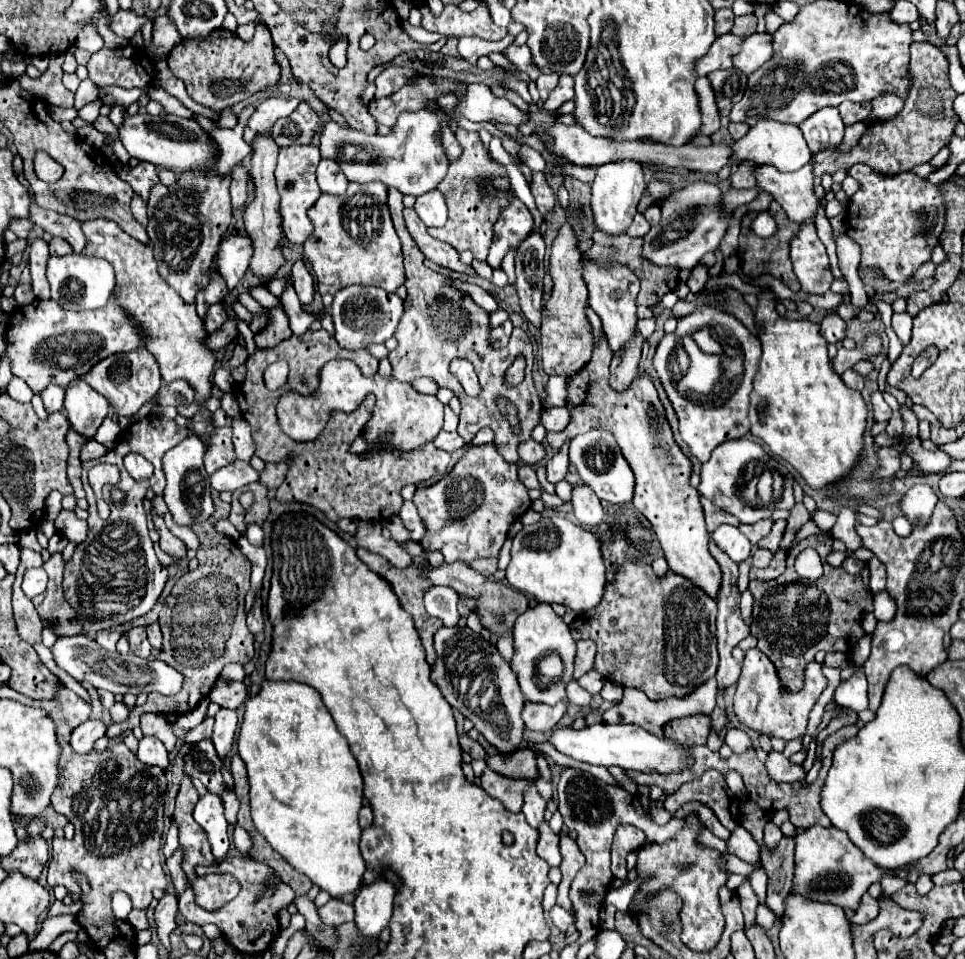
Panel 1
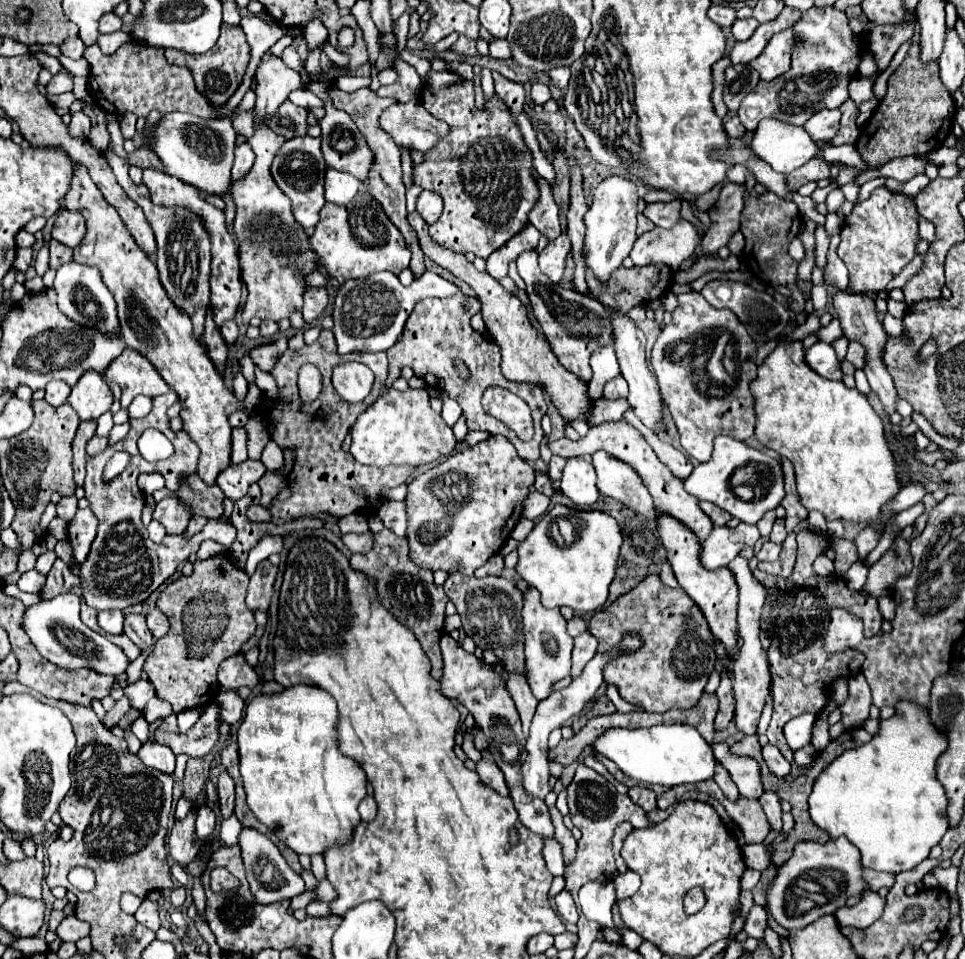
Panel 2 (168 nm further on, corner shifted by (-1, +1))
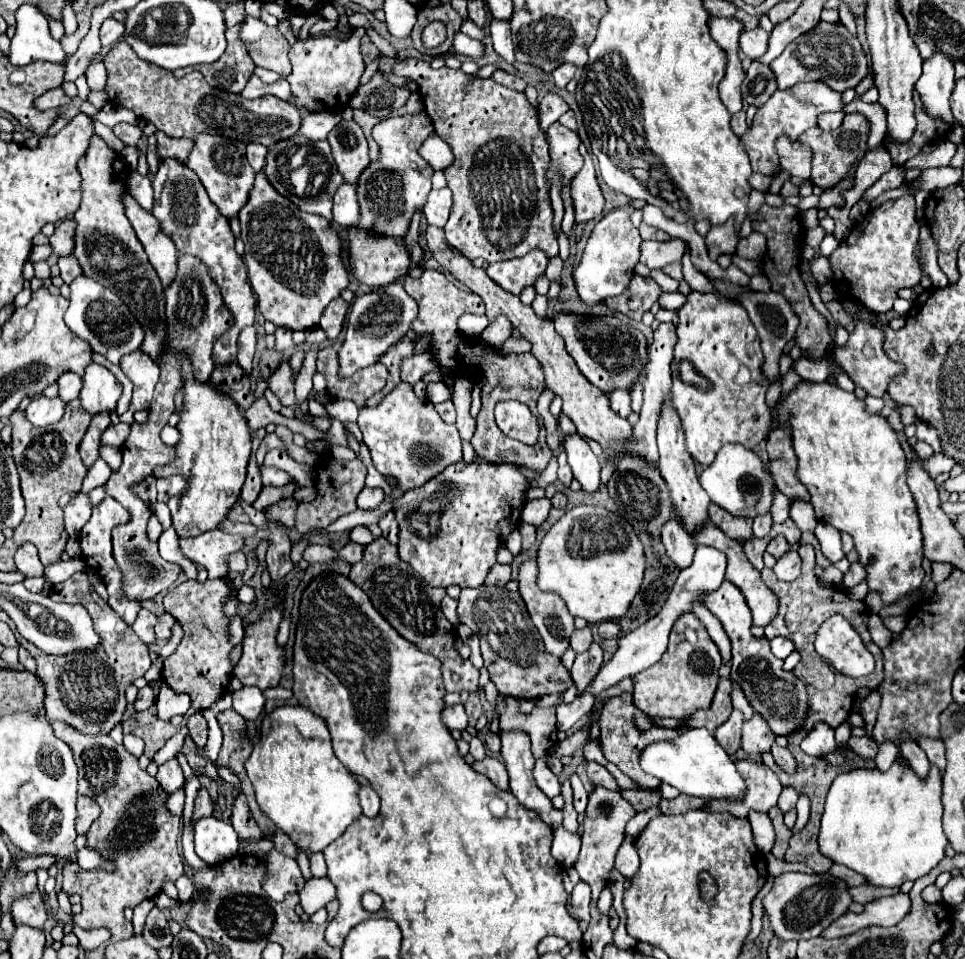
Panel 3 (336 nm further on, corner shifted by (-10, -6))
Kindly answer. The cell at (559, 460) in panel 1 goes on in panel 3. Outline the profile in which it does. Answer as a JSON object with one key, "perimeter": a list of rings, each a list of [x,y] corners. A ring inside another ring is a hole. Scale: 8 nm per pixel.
{"perimeter":[[[561,452],[561,454],[557,456],[557,460],[559,460],[559,480],[561,480],[565,486],[569,486],[569,484],[571,484],[571,480],[573,480],[573,474],[571,474],[569,464],[567,464],[565,452]]]}

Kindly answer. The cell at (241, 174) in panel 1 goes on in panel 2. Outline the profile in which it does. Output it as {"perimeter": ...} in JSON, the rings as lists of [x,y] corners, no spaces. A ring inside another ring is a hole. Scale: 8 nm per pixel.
{"perimeter":[[[242,143],[236,147],[236,161],[234,161],[234,167],[232,167],[232,179],[240,179],[244,173],[250,171],[254,163],[254,151],[248,143]]]}

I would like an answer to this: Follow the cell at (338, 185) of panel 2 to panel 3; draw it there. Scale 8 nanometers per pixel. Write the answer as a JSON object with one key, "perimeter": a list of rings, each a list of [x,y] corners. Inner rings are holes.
{"perimeter":[[[343,182],[333,196],[333,220],[339,226],[351,226],[359,222],[359,198],[355,196],[355,184]]]}

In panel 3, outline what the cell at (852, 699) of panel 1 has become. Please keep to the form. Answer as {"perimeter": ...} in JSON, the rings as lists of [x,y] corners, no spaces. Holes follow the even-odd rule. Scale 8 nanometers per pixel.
{"perimeter":[[[907,740],[907,744],[899,744],[899,750],[901,750],[901,756],[909,762],[909,766],[921,776],[925,778],[927,772],[929,772],[929,760],[925,756],[925,752],[917,746],[915,740]]]}

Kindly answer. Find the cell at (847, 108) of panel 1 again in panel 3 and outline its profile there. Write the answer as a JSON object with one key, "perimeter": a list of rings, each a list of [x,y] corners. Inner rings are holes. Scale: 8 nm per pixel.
{"perimeter":[[[845,114],[843,124],[837,130],[831,130],[831,132],[825,132],[821,128],[811,128],[811,130],[803,132],[799,136],[799,140],[813,148],[813,174],[811,174],[813,184],[827,190],[827,188],[835,186],[841,178],[845,178],[851,164],[865,156],[865,136],[867,136],[867,132],[869,132],[869,122],[861,114]]]}

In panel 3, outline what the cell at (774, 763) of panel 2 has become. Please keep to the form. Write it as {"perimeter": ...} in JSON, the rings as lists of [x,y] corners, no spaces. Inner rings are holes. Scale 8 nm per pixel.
{"perimeter":[[[773,744],[773,748],[771,748],[771,754],[773,754],[773,758],[775,758],[777,766],[781,766],[781,768],[783,768],[787,774],[795,774],[797,762],[795,762],[793,754],[791,754],[787,748],[781,748],[781,746]]]}

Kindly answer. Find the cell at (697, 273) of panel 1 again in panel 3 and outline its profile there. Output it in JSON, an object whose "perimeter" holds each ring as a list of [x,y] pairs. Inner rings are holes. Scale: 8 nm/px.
{"perimeter":[[[727,220],[723,226],[713,226],[705,236],[705,244],[713,260],[721,254],[733,254],[737,250],[737,242],[739,236],[735,230],[735,220]]]}

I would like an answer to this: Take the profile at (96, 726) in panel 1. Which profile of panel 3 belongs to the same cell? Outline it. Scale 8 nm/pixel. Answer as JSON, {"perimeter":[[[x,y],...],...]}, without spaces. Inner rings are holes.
{"perimeter":[[[149,686],[141,688],[139,694],[137,694],[137,700],[135,700],[135,704],[133,704],[135,710],[137,710],[137,712],[143,712],[143,710],[151,708],[151,706],[153,706],[153,698],[155,698],[155,690],[153,690],[153,688],[149,688]]]}

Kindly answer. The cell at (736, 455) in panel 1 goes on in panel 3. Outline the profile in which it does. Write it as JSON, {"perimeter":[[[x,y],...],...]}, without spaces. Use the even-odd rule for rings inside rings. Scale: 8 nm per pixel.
{"perimeter":[[[725,444],[719,450],[715,462],[703,470],[703,474],[699,476],[699,482],[703,490],[709,494],[711,502],[715,502],[723,510],[739,518],[755,518],[755,516],[761,516],[763,512],[769,512],[773,504],[773,492],[777,490],[771,470],[767,470],[767,466],[761,462],[761,458],[755,452],[743,448],[741,444]],[[747,478],[753,478],[759,482],[759,492],[755,496],[747,494],[747,490],[741,488]]]}

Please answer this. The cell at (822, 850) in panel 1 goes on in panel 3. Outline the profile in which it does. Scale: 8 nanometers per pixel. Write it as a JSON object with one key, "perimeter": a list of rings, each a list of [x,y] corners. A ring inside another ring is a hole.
{"perimeter":[[[787,872],[775,878],[773,888],[763,898],[763,906],[769,914],[773,932],[783,940],[807,940],[819,936],[833,920],[845,914],[853,898],[849,896],[849,886],[845,880],[823,872],[823,874],[801,874]]]}

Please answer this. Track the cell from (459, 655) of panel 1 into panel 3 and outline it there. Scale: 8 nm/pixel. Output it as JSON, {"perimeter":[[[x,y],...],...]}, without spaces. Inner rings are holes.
{"perimeter":[[[499,732],[501,736],[501,756],[505,760],[509,772],[509,786],[511,794],[517,798],[519,804],[539,814],[539,818],[557,830],[561,826],[563,814],[553,808],[551,800],[537,788],[533,780],[533,764],[535,758],[531,754],[531,742],[527,740],[525,732]]]}

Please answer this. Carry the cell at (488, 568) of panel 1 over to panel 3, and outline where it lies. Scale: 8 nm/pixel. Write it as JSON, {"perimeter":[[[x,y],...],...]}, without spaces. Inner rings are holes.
{"perimeter":[[[495,564],[491,572],[487,574],[485,584],[495,584],[495,586],[505,586],[511,580],[511,566],[509,564]]]}

